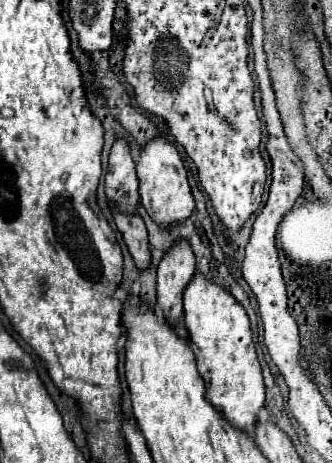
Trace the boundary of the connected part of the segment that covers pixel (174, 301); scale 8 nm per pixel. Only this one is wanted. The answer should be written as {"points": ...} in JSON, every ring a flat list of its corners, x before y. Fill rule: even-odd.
{"points":[[177,239,163,255,157,267,157,305,173,327,179,327,183,315,183,289,195,275,195,253,187,241]]}

